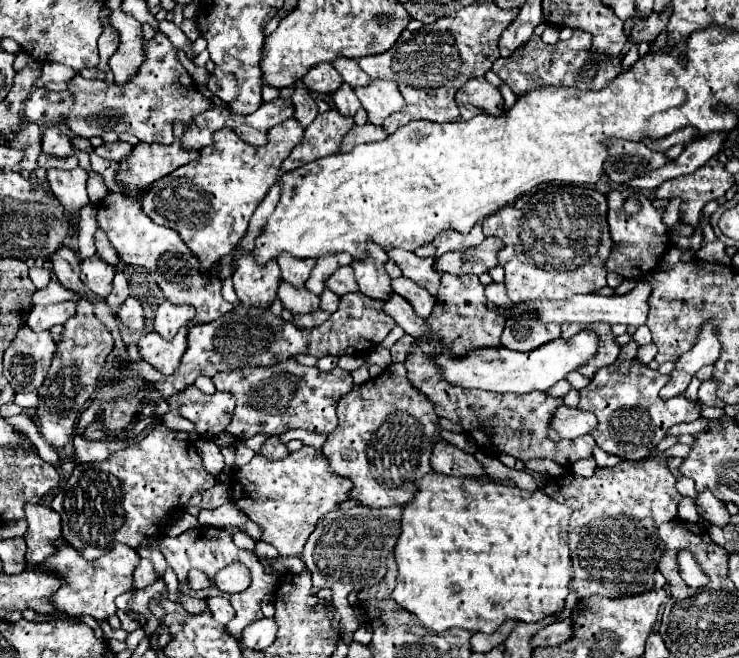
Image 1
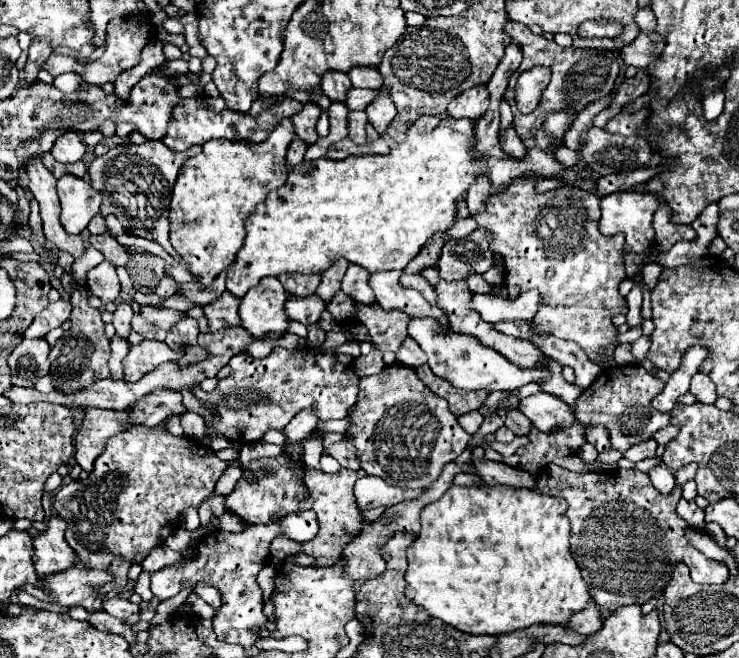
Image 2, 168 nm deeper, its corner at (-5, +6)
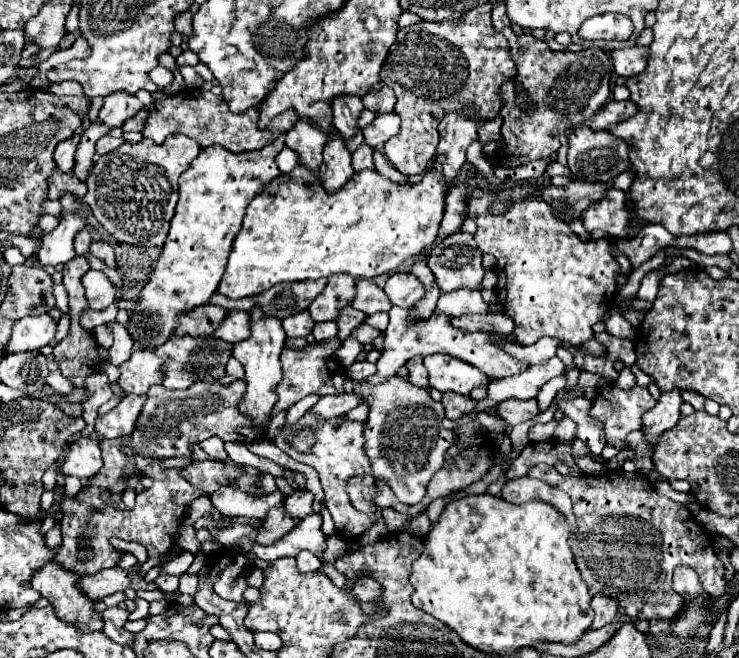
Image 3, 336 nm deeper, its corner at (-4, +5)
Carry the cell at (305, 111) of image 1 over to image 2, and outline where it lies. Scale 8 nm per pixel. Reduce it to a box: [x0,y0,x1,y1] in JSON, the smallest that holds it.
[291,102,321,146]

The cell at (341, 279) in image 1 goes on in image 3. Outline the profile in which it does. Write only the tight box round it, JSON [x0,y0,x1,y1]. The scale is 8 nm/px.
[352,279,392,315]

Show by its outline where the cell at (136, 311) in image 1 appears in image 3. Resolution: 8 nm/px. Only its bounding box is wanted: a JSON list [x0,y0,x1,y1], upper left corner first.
[174,305,226,337]

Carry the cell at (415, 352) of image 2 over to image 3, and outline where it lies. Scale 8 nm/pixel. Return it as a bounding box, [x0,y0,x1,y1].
[406,357,428,389]

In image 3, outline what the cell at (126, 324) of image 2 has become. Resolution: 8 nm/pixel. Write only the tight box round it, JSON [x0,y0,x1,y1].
[106,321,134,365]

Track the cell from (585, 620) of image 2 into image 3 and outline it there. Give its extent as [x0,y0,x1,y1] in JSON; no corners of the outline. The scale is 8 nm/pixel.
[590,595,618,629]

